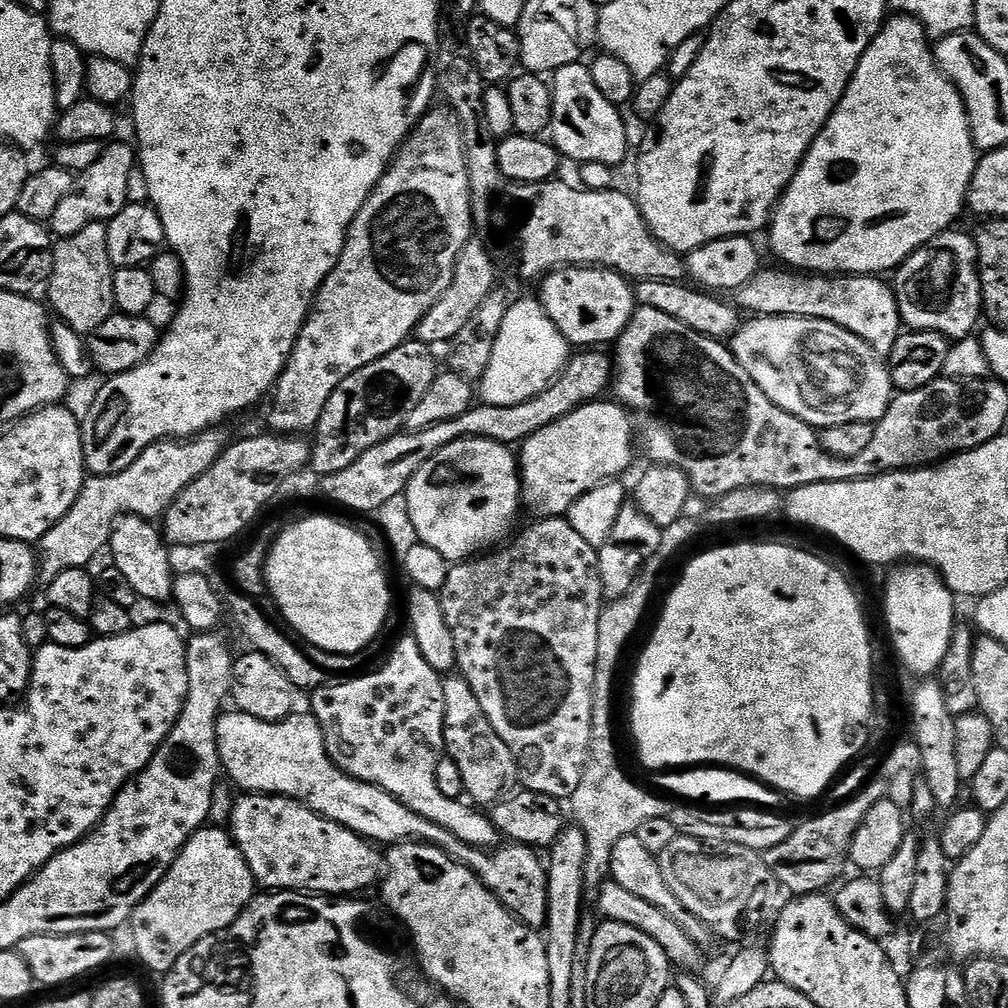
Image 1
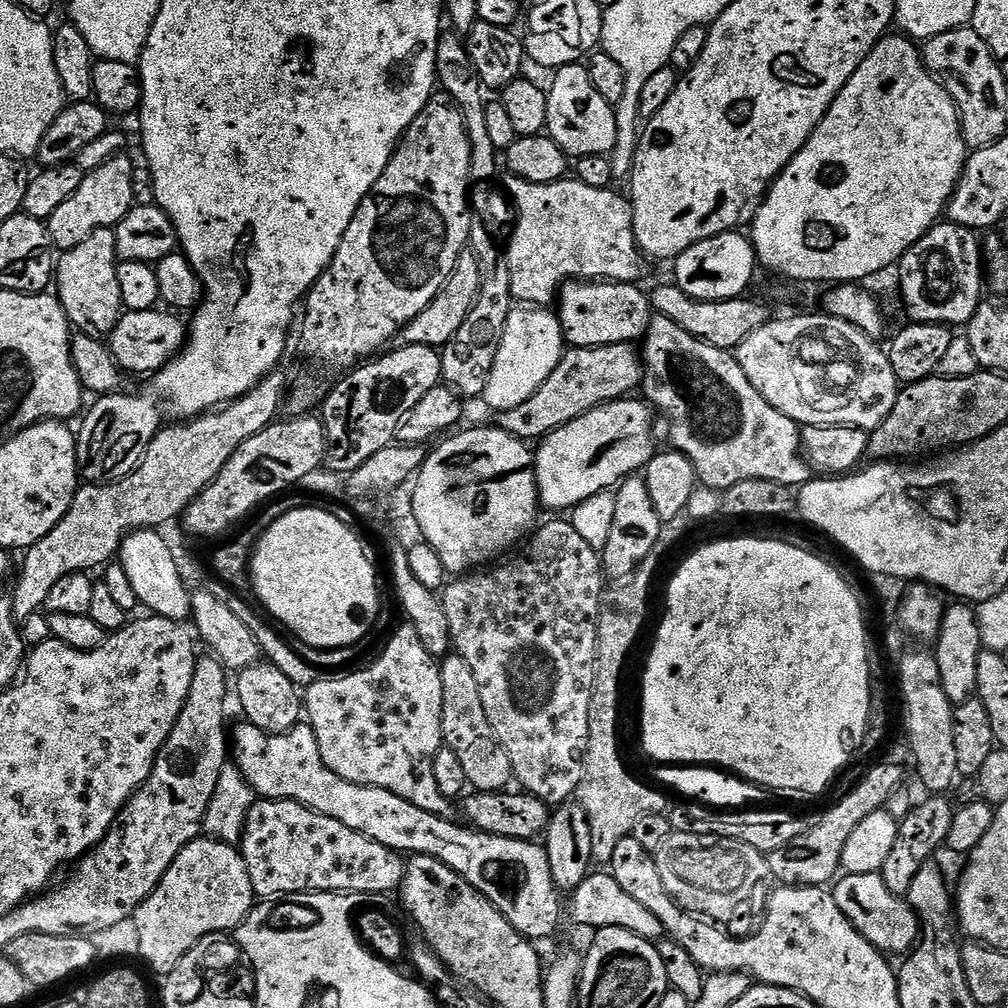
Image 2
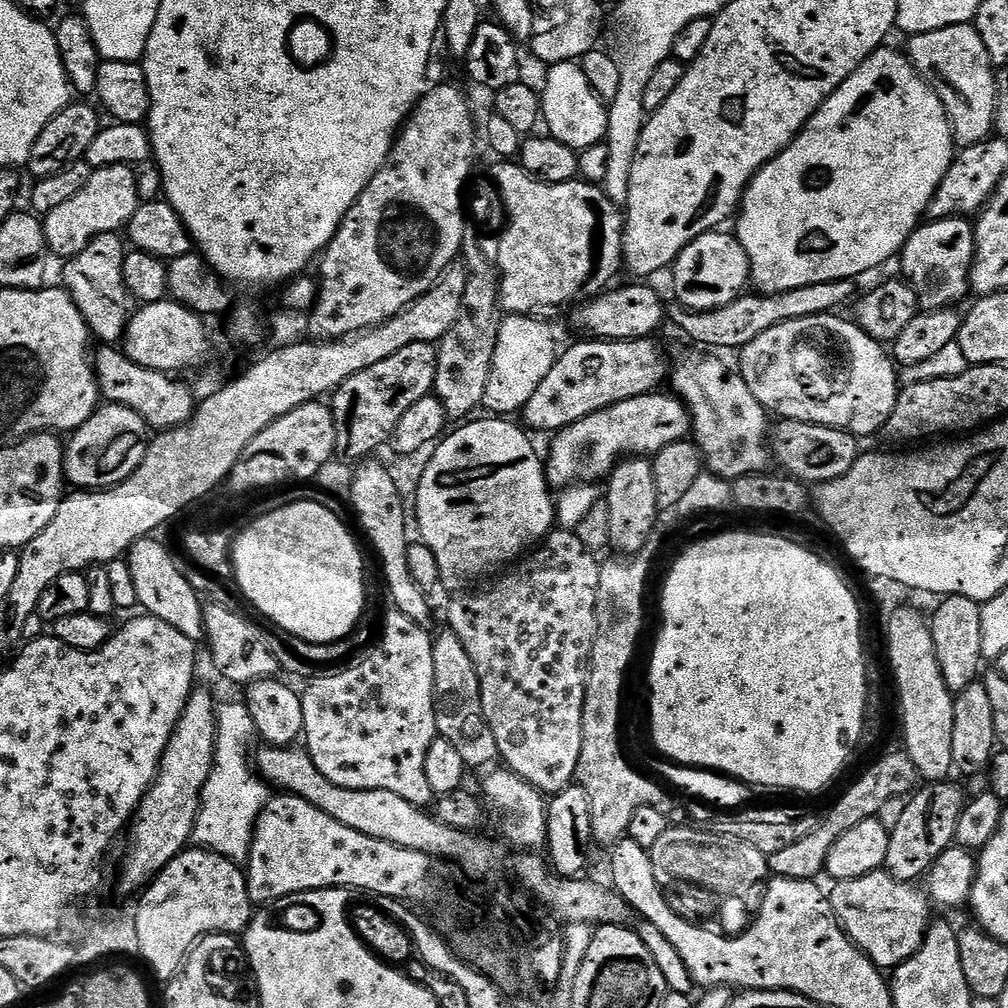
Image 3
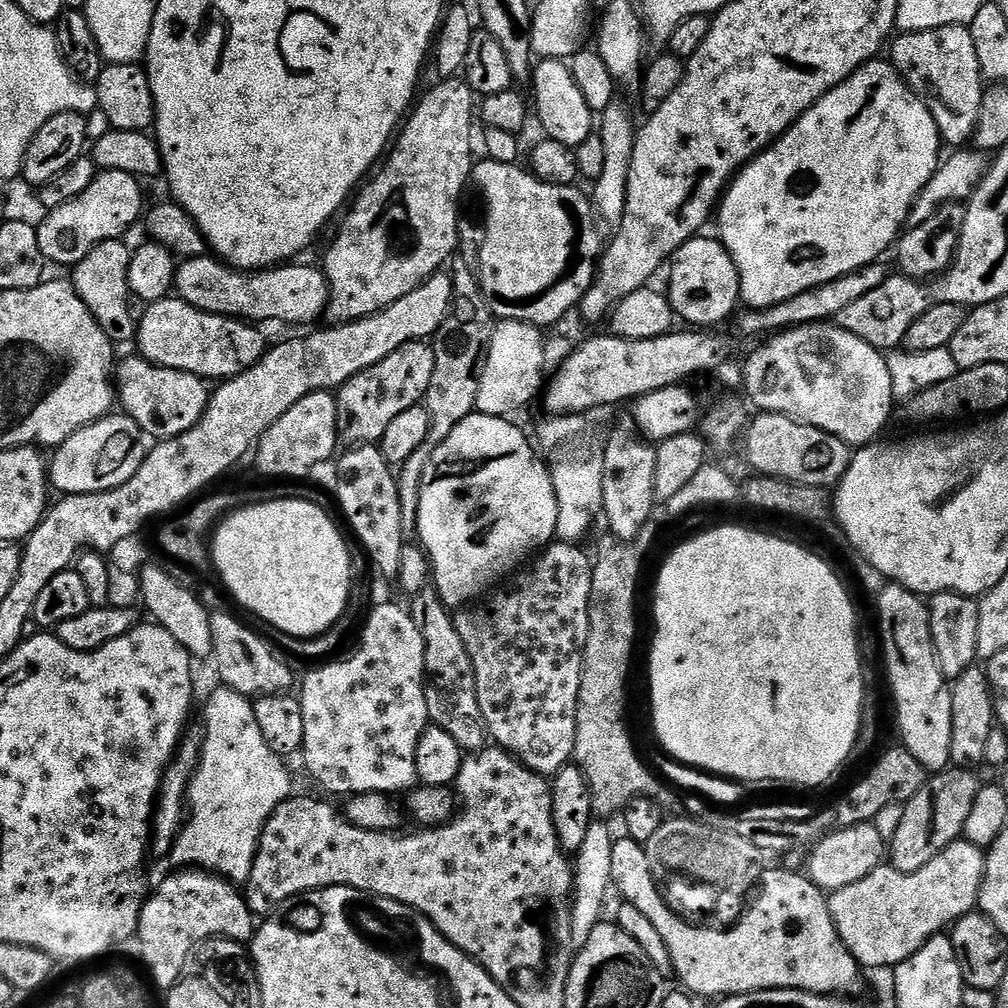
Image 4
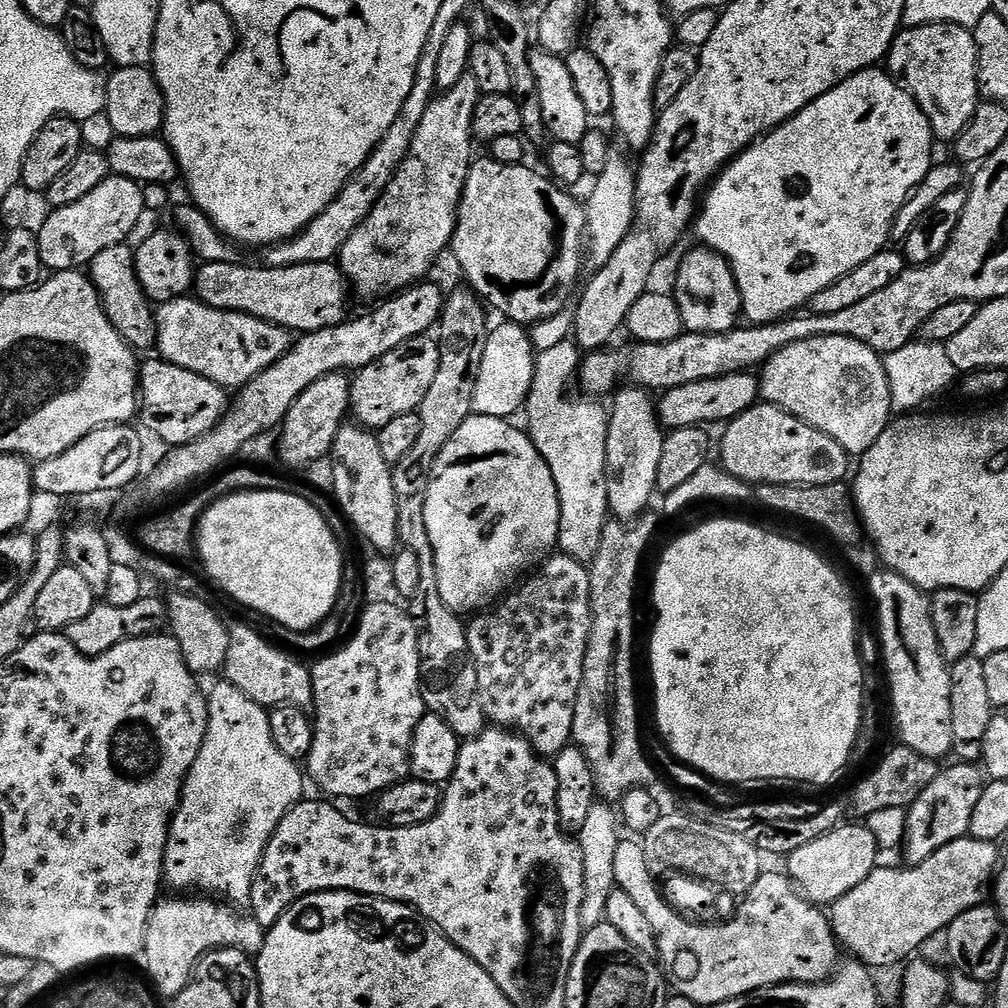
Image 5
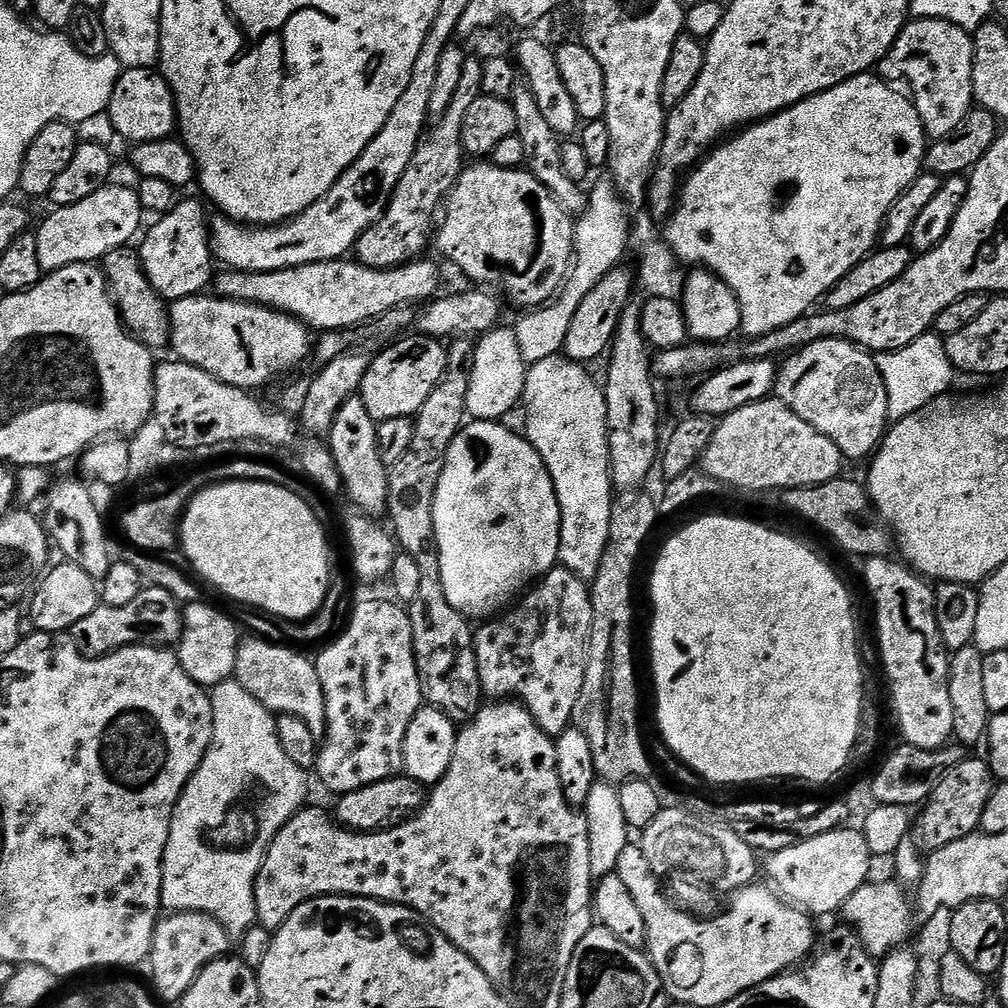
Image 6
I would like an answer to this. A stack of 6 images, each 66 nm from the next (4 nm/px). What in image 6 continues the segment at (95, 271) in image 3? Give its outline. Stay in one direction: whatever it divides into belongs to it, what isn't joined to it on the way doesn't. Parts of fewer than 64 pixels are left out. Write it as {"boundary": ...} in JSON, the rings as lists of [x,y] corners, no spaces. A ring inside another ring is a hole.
{"boundary":[[[132,246],[110,250],[110,254],[103,258],[102,271],[108,279],[108,291],[116,301],[120,319],[133,338],[142,342],[142,346],[146,346],[153,354],[160,354],[163,348],[167,349],[172,342],[172,327],[168,321],[170,308],[154,290],[154,286],[150,286],[140,261],[139,251]]]}

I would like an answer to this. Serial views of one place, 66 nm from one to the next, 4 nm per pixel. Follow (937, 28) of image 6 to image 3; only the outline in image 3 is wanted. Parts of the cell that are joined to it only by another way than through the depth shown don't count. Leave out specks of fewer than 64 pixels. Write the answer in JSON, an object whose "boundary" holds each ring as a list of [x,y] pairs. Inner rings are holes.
{"boundary":[[[955,24],[946,26],[942,30],[930,30],[907,41],[906,55],[916,67],[916,73],[927,84],[934,85],[938,98],[948,115],[948,121],[952,124],[952,137],[956,139],[960,148],[969,148],[980,144],[983,140],[993,135],[996,127],[996,72],[992,59],[988,57],[986,45],[976,33],[972,24]]]}

